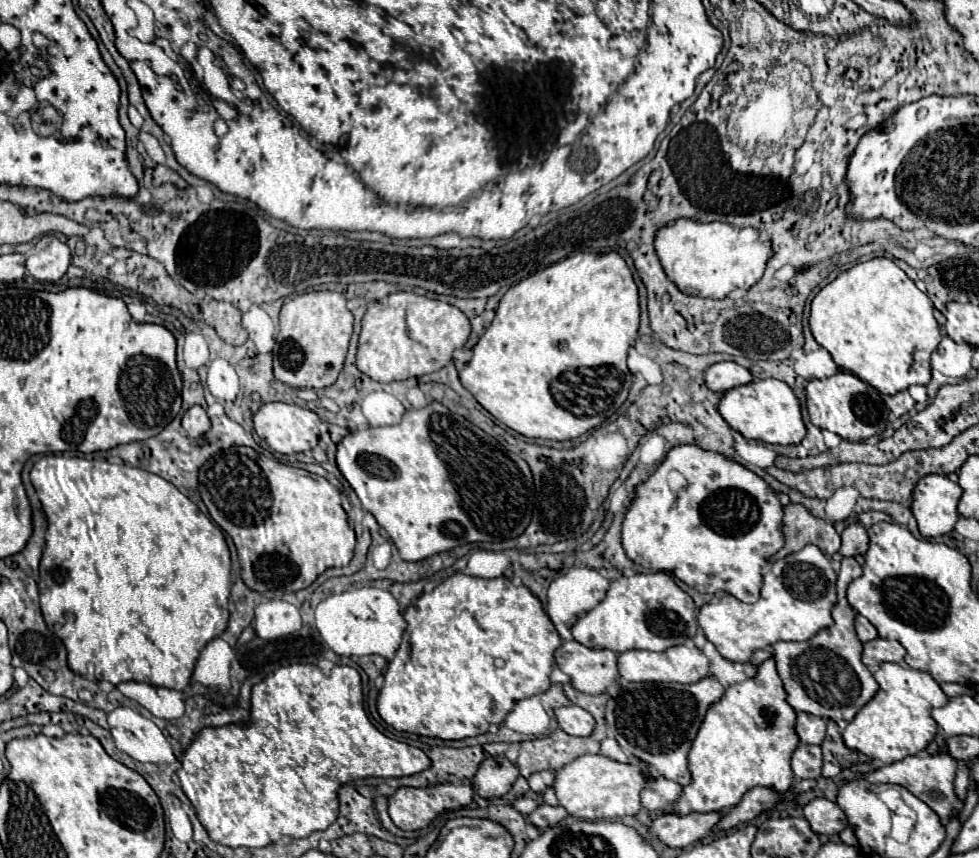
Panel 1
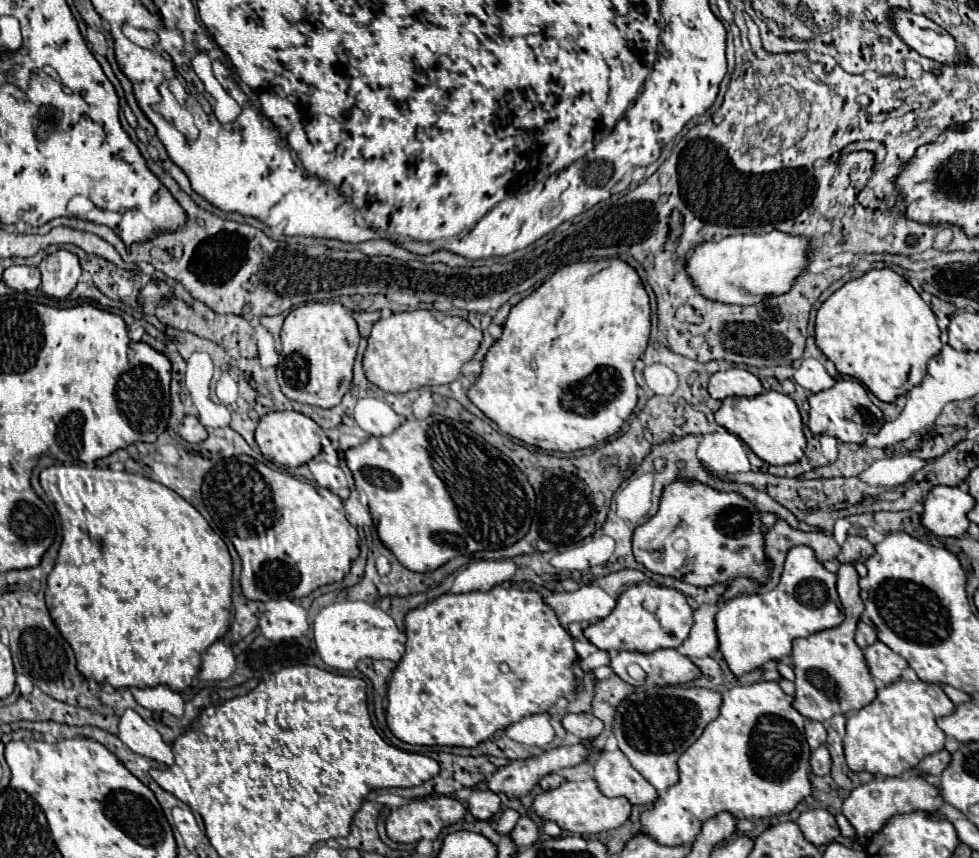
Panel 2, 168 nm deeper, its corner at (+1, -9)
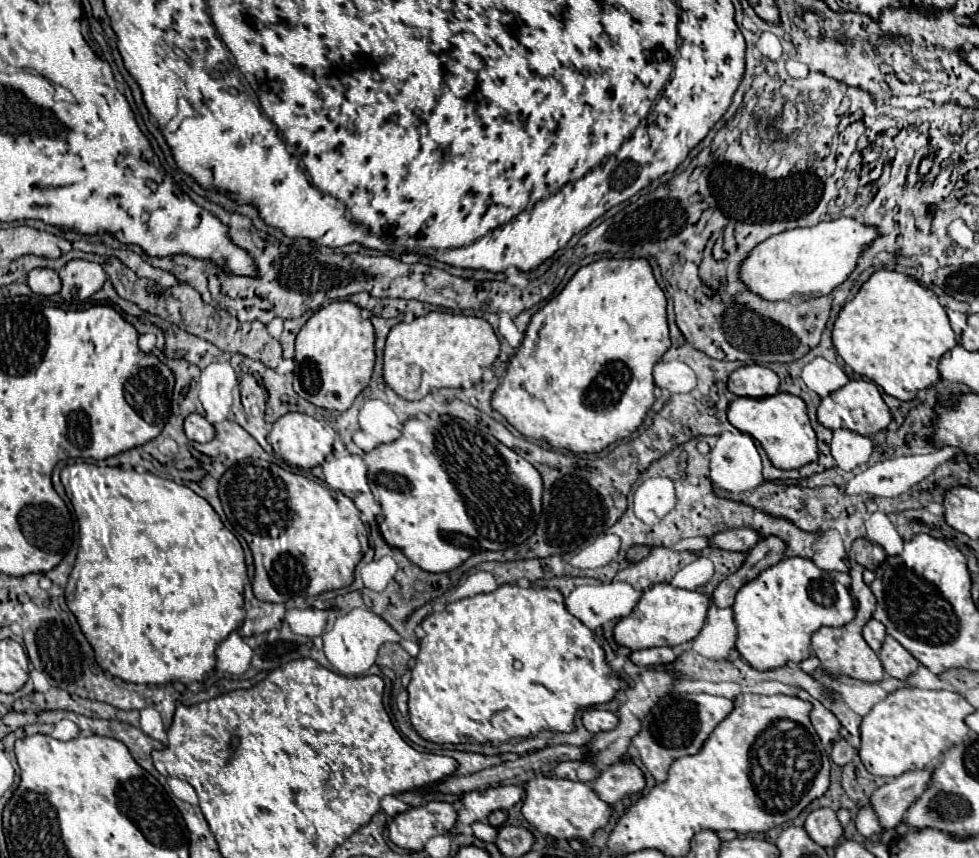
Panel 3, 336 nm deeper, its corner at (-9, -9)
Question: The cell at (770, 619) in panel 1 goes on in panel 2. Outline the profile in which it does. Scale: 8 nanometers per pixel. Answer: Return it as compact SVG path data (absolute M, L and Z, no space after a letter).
M794 546L788 552L784 572L774 590L754 596L736 596L724 602L714 618L718 650L734 676L752 672L768 660L790 656L796 638L834 628L842 624L842 620L844 614L836 594L836 574L828 572L808 546Z

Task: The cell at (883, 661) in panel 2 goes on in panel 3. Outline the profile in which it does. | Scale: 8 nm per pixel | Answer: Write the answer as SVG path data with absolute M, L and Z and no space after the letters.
M886 636L882 650L878 652L878 658L880 658L884 670L898 680L908 678L918 668L918 660L900 642L896 642L890 636Z

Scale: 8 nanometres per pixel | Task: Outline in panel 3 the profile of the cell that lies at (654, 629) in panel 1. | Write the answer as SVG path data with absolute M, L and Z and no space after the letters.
M669 583L656 584L642 594L638 604L634 606L634 612L616 624L614 638L620 646L628 646L630 650L686 644L694 640L702 630L708 606L710 600L706 594L674 588Z

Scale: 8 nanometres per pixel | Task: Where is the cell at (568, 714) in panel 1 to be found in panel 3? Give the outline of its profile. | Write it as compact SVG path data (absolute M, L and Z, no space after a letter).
M590 708L582 714L582 722L590 732L596 734L596 732L606 732L606 730L612 730L614 726L618 726L618 716L608 710Z

